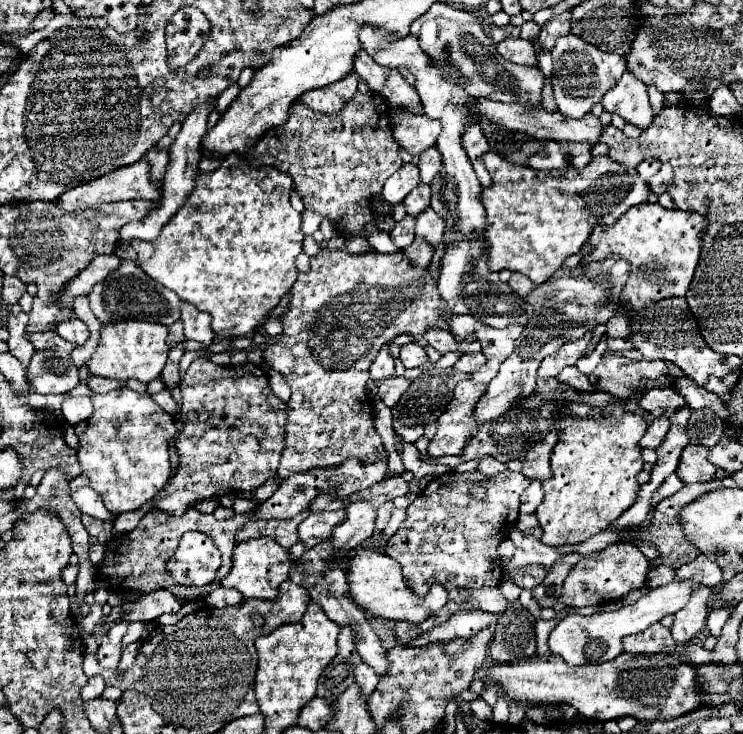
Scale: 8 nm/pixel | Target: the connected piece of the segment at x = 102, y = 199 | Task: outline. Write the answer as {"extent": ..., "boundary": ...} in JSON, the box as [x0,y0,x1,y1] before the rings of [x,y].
{"extent":[56,159,160,211],"boundary":[[[144,159],[136,161],[136,165],[128,165],[124,169],[116,169],[116,173],[108,173],[104,177],[98,177],[94,181],[88,181],[76,189],[70,189],[66,193],[62,193],[56,203],[64,209],[64,211],[80,211],[92,205],[102,205],[102,203],[116,203],[116,201],[132,201],[132,199],[144,199],[144,201],[156,201],[156,197],[160,197],[160,185],[154,183],[150,179],[150,167]]]}

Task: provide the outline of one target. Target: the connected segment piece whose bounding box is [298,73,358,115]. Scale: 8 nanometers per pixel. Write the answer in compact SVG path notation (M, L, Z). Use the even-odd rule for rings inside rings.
M350 73L342 81L336 81L328 87L306 91L302 97L298 97L298 101L302 101L306 107L314 111L330 115L330 113L338 113L342 105L354 97L356 91L358 91L358 77L356 73Z

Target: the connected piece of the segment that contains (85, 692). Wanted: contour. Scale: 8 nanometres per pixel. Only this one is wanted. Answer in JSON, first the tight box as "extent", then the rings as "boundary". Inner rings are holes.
{"extent":[82,675,104,701],"boundary":[[[94,675],[88,679],[88,683],[82,687],[82,699],[90,701],[90,699],[98,699],[104,691],[104,679],[100,675]]]}

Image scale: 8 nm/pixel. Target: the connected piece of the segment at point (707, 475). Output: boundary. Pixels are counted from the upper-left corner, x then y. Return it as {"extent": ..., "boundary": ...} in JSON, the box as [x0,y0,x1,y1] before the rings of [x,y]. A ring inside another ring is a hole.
{"extent":[676,445,726,483],"boundary":[[[688,445],[684,453],[680,455],[680,465],[676,469],[676,475],[684,483],[702,483],[712,479],[722,479],[726,473],[720,473],[710,461],[708,461],[708,449],[700,445]]]}

